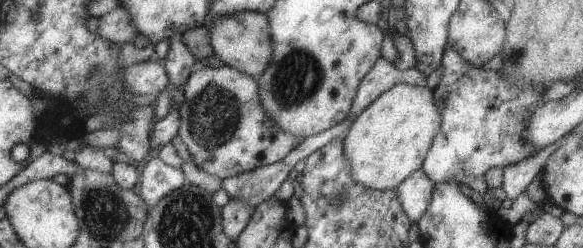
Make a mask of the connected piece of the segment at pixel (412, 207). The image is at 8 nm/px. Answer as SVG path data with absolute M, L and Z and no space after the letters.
M422 170L410 173L406 179L396 185L398 201L411 222L417 222L424 209L428 207L432 185L434 182L431 182Z

